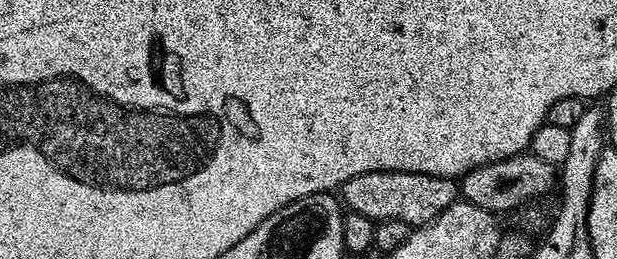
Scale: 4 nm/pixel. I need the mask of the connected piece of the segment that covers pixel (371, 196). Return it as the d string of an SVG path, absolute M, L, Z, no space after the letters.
M404 171L361 173L361 177L349 177L341 188L341 199L348 212L376 221L405 221L412 229L432 223L443 211L452 210L460 195L461 187L455 179Z

